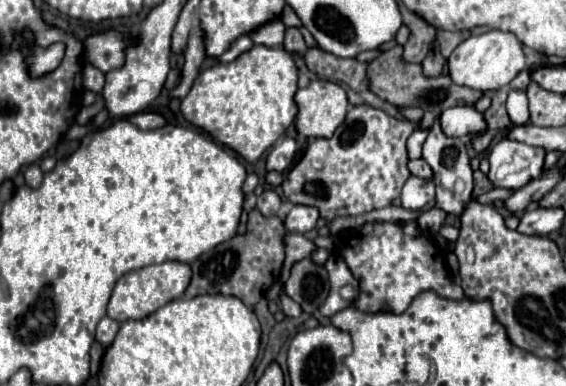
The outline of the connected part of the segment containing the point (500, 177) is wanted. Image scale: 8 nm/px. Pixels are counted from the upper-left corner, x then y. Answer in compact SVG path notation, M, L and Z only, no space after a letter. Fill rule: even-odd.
M503 138L489 152L491 170L487 178L497 188L521 188L543 174L545 150Z

